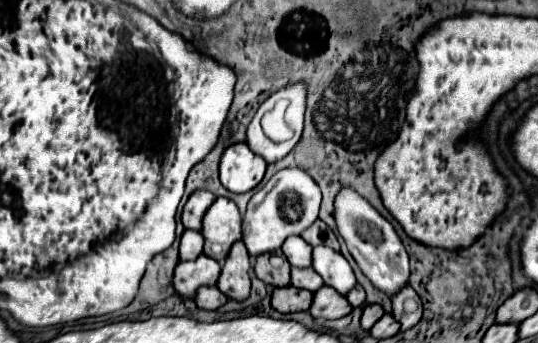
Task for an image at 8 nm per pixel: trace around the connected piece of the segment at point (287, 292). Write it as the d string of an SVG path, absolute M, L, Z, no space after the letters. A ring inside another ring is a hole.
M293 285L277 287L271 295L271 305L279 313L295 313L295 311L307 311L313 301L313 293L307 289L297 289Z

